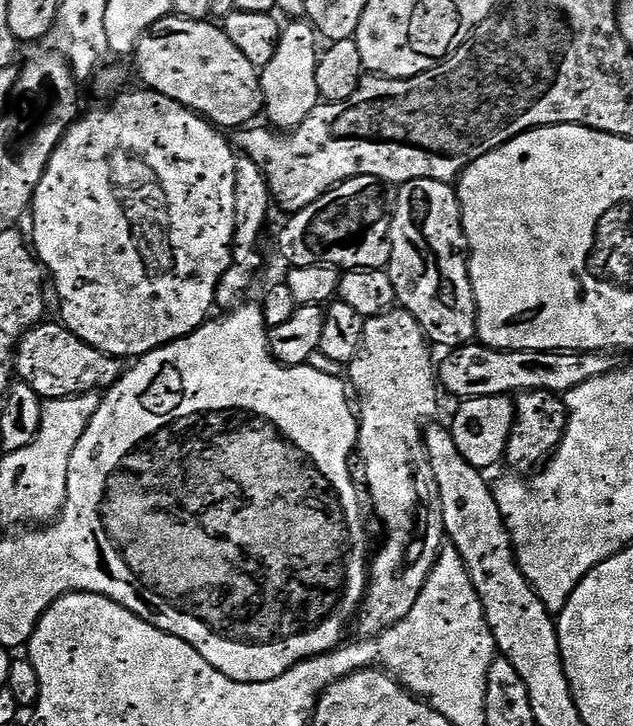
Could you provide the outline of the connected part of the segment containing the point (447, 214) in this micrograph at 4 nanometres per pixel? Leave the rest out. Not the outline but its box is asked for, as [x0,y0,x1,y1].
[386,180,477,350]

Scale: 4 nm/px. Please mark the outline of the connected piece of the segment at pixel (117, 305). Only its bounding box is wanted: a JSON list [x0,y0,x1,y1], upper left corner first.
[30,90,237,358]

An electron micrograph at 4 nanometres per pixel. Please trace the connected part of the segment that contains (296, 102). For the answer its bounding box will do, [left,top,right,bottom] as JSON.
[260,18,321,130]

